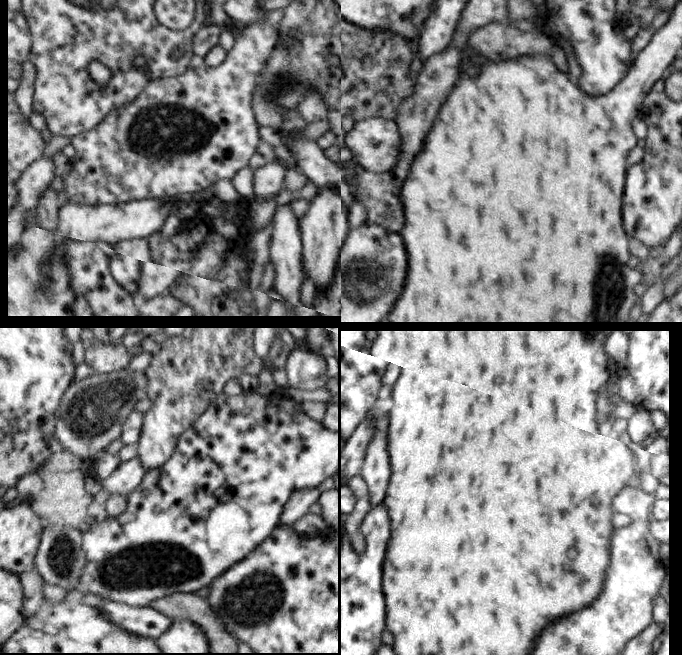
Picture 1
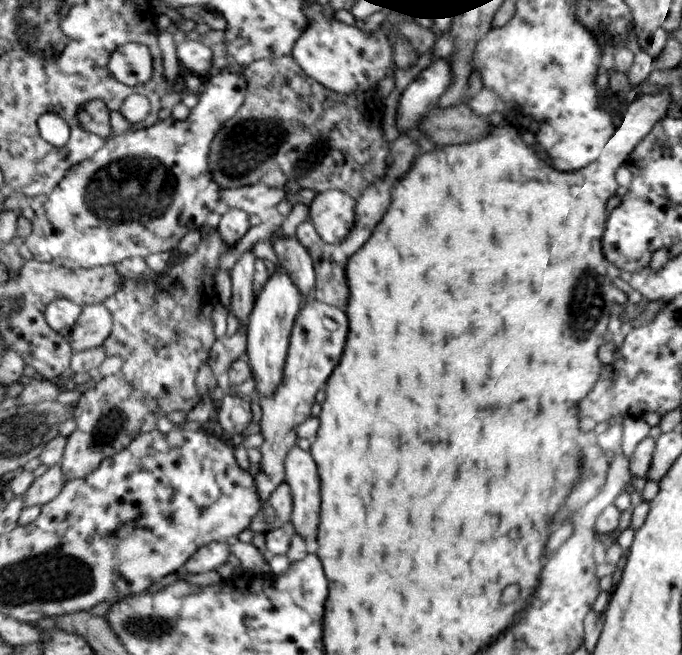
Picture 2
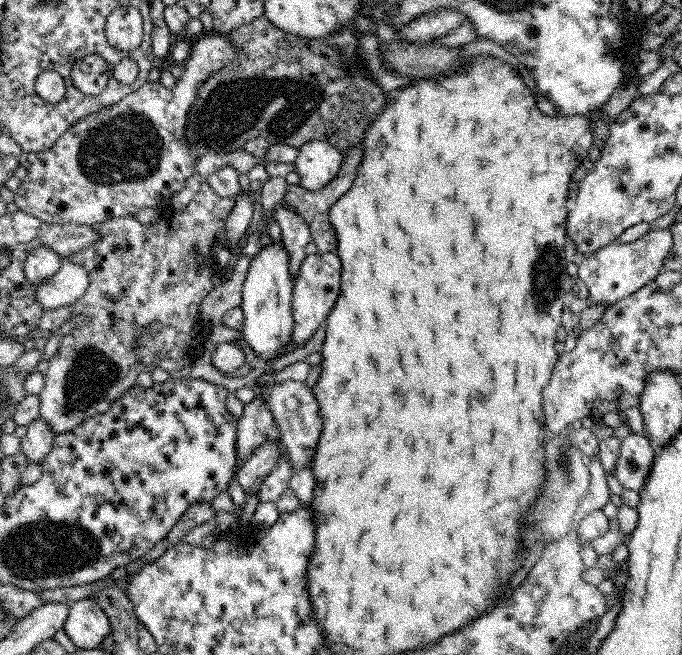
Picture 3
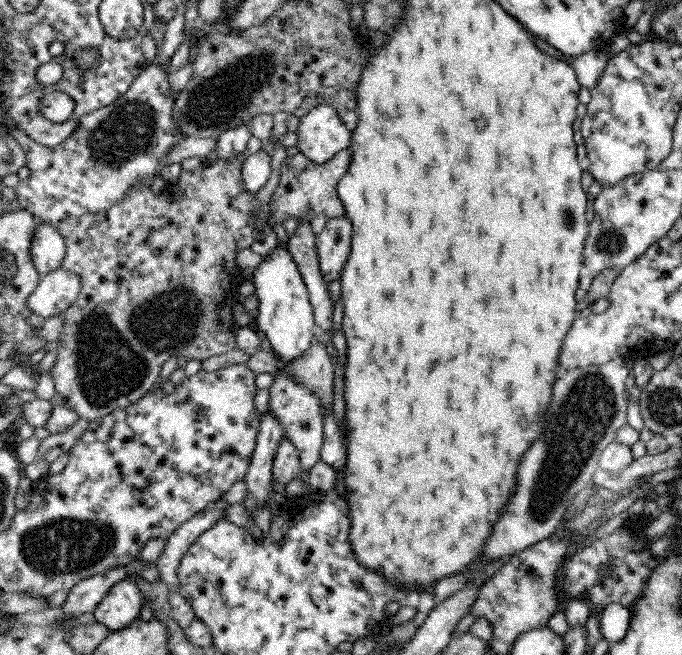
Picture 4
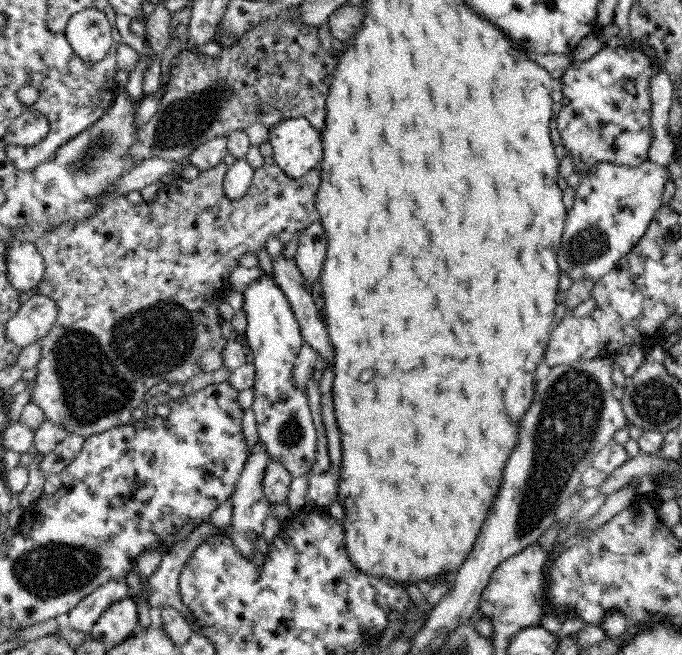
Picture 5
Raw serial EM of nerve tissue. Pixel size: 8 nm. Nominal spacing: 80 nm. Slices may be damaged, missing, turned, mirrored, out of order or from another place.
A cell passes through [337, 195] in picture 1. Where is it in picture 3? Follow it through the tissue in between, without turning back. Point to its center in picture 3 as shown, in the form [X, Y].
[268, 291]

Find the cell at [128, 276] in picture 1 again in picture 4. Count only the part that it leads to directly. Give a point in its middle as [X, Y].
[50, 249]

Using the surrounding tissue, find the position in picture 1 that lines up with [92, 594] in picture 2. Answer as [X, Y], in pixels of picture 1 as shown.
[198, 575]

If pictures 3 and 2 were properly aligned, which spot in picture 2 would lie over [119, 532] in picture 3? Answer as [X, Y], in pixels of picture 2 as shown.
[112, 567]

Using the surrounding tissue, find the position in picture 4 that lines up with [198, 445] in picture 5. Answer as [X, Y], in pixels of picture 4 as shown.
[209, 428]

